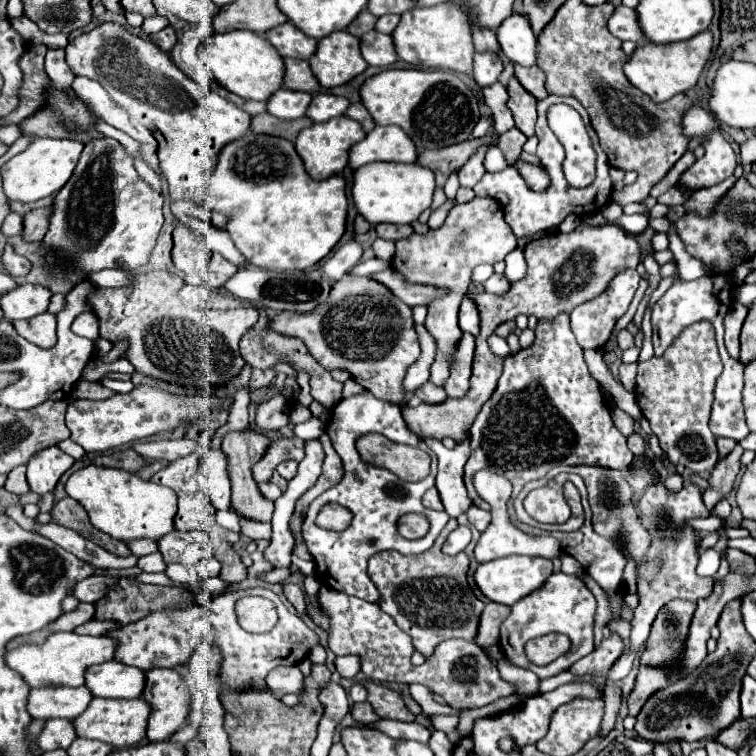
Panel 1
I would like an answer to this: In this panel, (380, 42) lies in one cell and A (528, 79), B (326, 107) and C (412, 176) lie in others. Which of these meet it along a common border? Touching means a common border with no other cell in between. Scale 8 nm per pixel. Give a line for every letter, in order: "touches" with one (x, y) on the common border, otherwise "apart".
A: apart
B: apart
C: apart

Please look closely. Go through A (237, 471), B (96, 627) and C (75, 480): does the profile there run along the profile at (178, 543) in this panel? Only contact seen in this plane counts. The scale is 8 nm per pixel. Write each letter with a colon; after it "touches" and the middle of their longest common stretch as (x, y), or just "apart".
A: apart
B: apart
C: touches (165, 534)

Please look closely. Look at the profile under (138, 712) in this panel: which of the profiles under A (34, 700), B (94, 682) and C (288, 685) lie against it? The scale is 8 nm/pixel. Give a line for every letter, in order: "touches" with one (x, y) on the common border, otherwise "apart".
A: touches (83, 710)
B: touches (116, 698)
C: apart

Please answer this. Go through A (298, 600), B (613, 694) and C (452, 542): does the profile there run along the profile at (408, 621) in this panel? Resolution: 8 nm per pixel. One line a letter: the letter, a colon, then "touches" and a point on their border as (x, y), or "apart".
A: apart
B: apart
C: touches (444, 541)

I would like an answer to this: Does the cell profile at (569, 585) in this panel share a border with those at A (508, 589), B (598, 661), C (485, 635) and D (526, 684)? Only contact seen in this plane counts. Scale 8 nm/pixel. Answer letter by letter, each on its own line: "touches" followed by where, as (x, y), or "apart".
A: touches (532, 591)
B: touches (581, 658)
C: touches (501, 624)
D: touches (522, 667)

